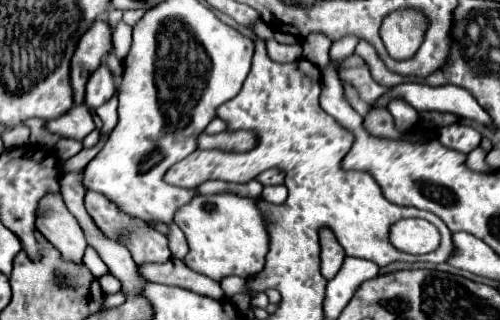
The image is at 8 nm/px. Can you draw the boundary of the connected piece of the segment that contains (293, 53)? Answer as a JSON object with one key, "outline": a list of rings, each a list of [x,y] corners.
{"outline":[[[267,40],[267,50],[275,62],[295,62],[299,60],[301,46],[289,46],[289,44],[279,44],[277,40]]]}

